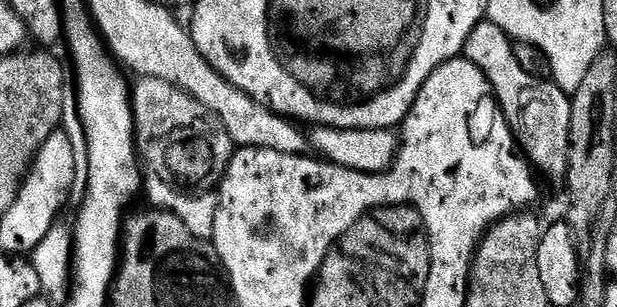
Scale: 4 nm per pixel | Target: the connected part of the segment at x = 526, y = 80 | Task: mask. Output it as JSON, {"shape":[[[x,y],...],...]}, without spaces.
{"shape":[[[482,20],[471,36],[467,36],[463,57],[471,60],[481,69],[483,76],[487,76],[493,95],[497,97],[525,157],[542,175],[545,173],[549,178],[564,179],[569,171],[570,95],[564,94],[556,82],[548,78],[536,78],[523,72],[523,68],[519,68],[519,60],[515,60],[513,43],[513,39],[499,25]]]}

